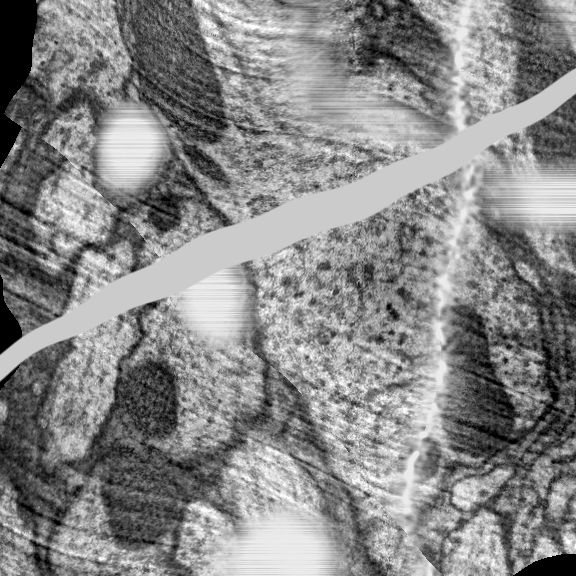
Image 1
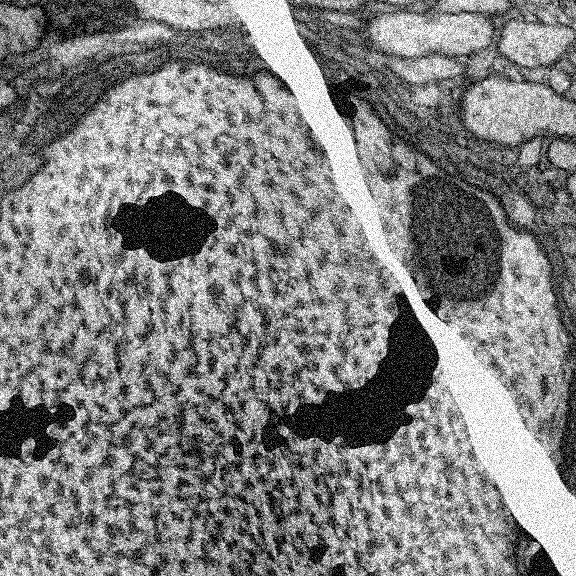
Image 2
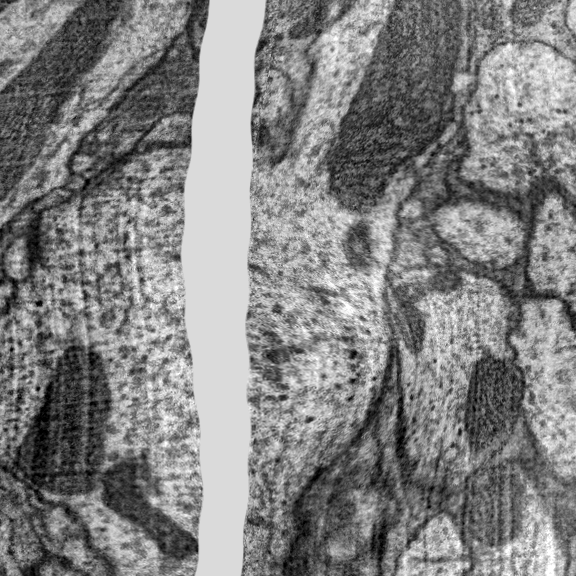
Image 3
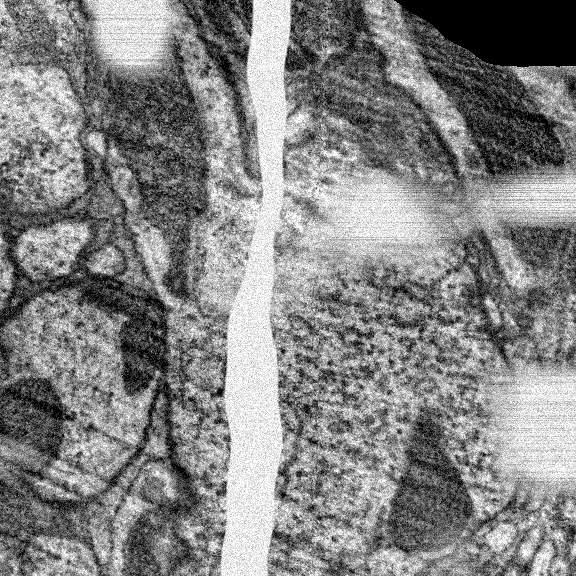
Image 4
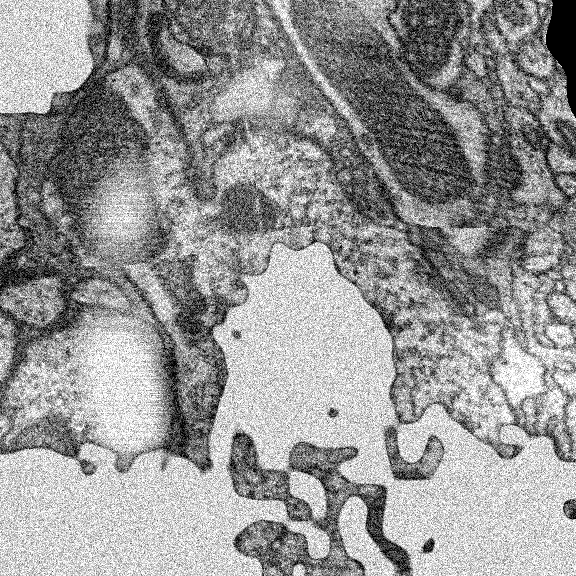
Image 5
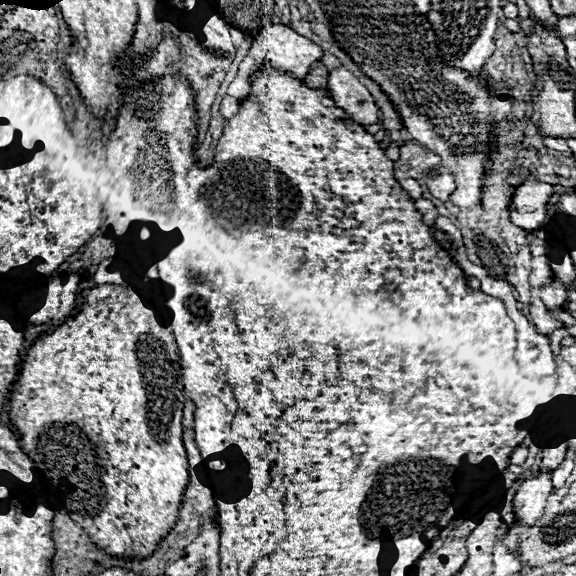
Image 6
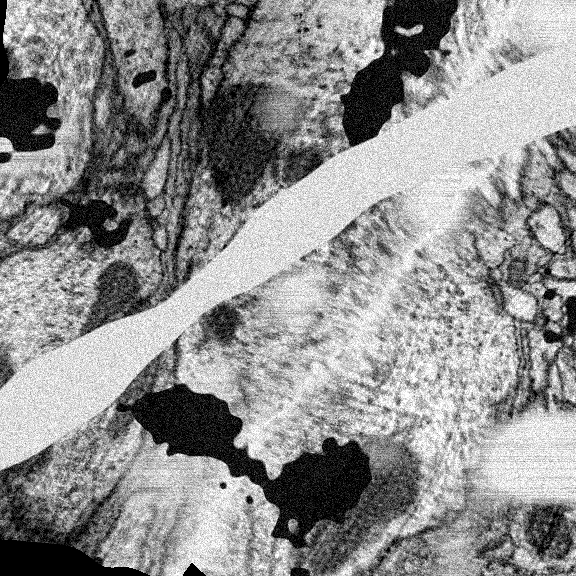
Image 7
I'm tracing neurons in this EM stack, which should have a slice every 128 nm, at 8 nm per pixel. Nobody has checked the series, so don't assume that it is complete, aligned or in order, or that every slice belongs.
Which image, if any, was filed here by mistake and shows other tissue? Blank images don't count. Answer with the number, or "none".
2

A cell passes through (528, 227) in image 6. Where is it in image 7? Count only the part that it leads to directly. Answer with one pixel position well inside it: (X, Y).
(546, 227)

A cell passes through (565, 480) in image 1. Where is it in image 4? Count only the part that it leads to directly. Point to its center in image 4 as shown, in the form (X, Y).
(527, 550)

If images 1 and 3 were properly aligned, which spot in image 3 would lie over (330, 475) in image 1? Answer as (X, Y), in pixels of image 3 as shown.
(311, 477)

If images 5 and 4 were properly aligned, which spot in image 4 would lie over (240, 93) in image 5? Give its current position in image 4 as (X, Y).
(325, 84)

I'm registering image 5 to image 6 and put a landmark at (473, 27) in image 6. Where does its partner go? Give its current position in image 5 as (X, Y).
(434, 68)

